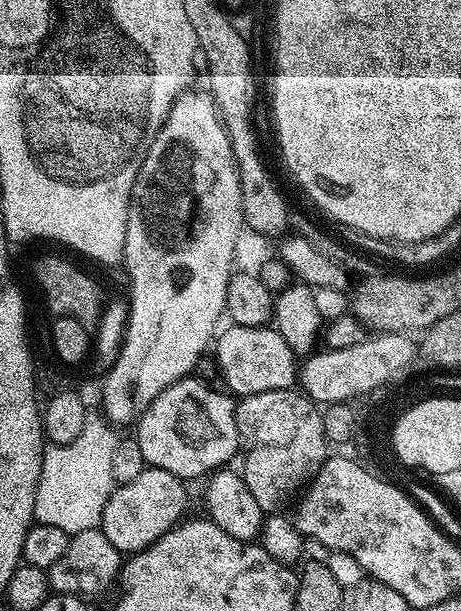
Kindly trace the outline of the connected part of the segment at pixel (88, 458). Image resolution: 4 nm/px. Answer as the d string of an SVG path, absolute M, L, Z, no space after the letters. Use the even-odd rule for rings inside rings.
M98 410L87 411L84 430L73 442L47 443L40 452L36 498L32 502L32 516L39 524L56 526L68 533L92 530L102 523L104 506L116 487L112 478L112 454L120 436L115 425Z

